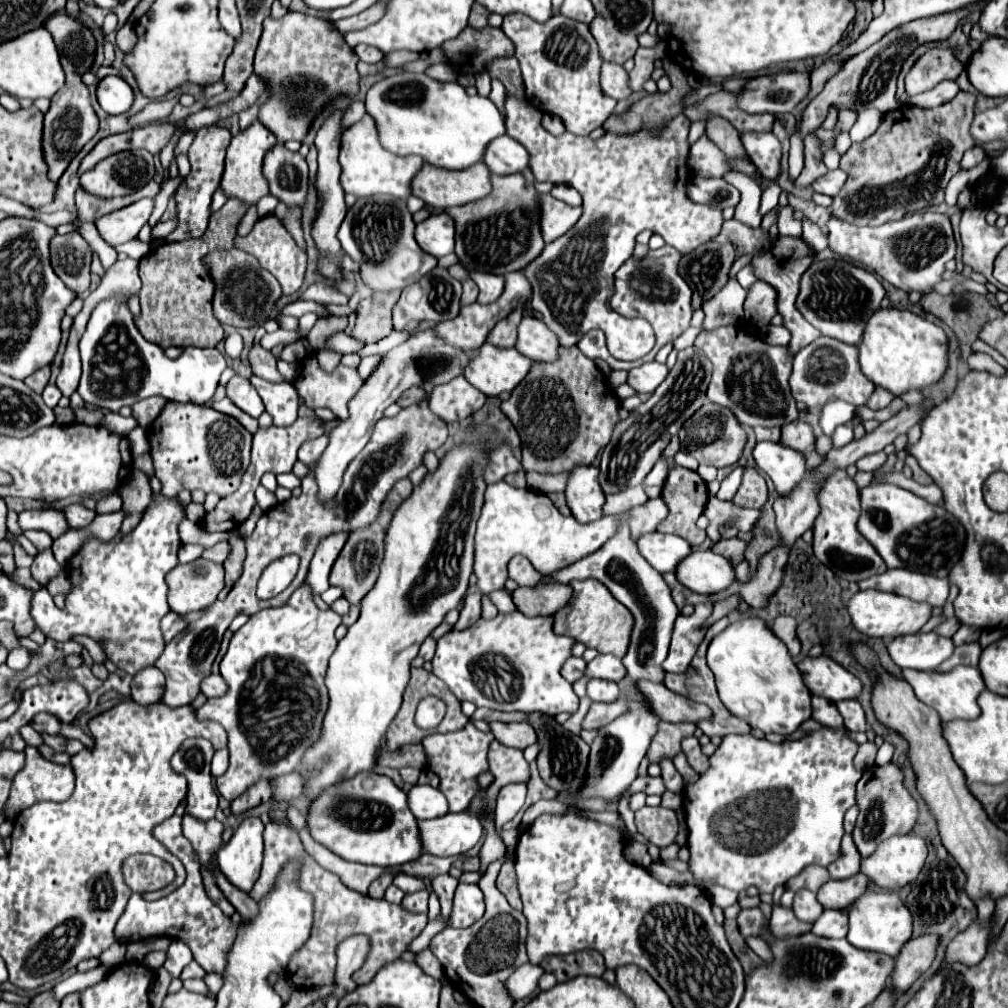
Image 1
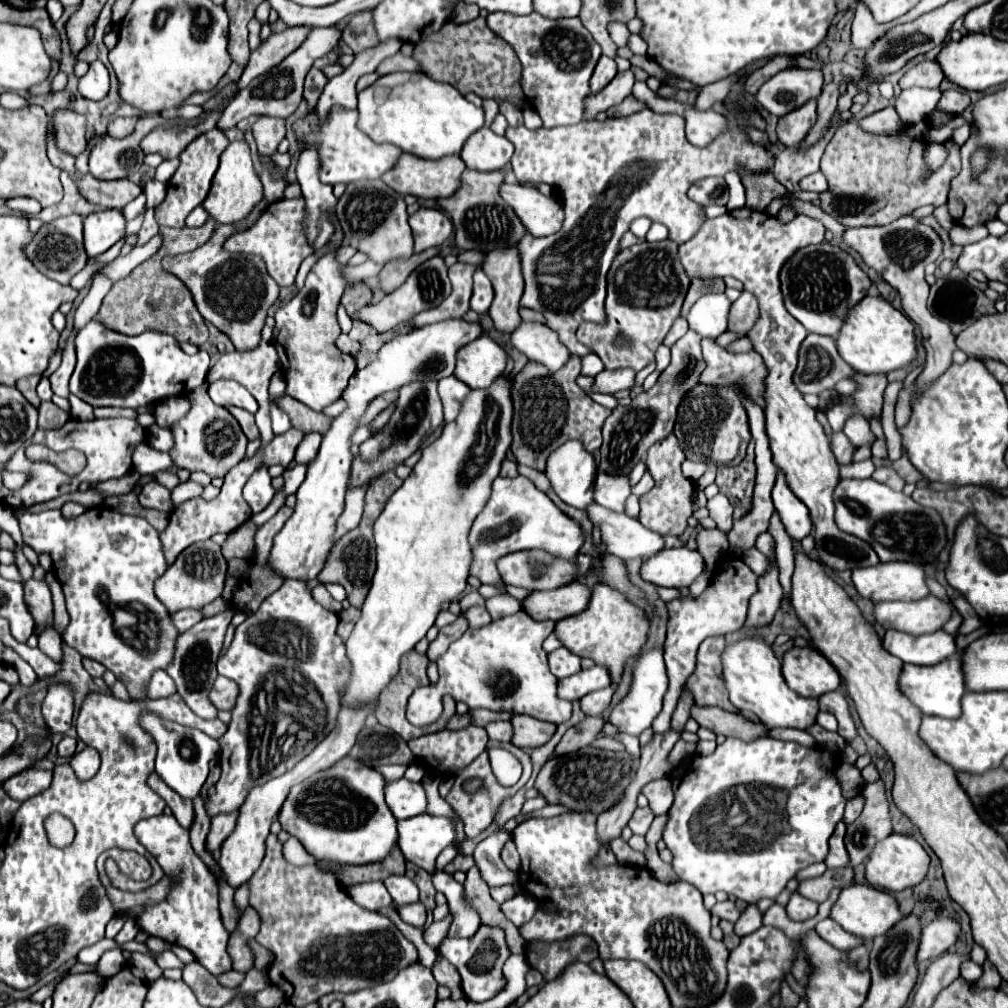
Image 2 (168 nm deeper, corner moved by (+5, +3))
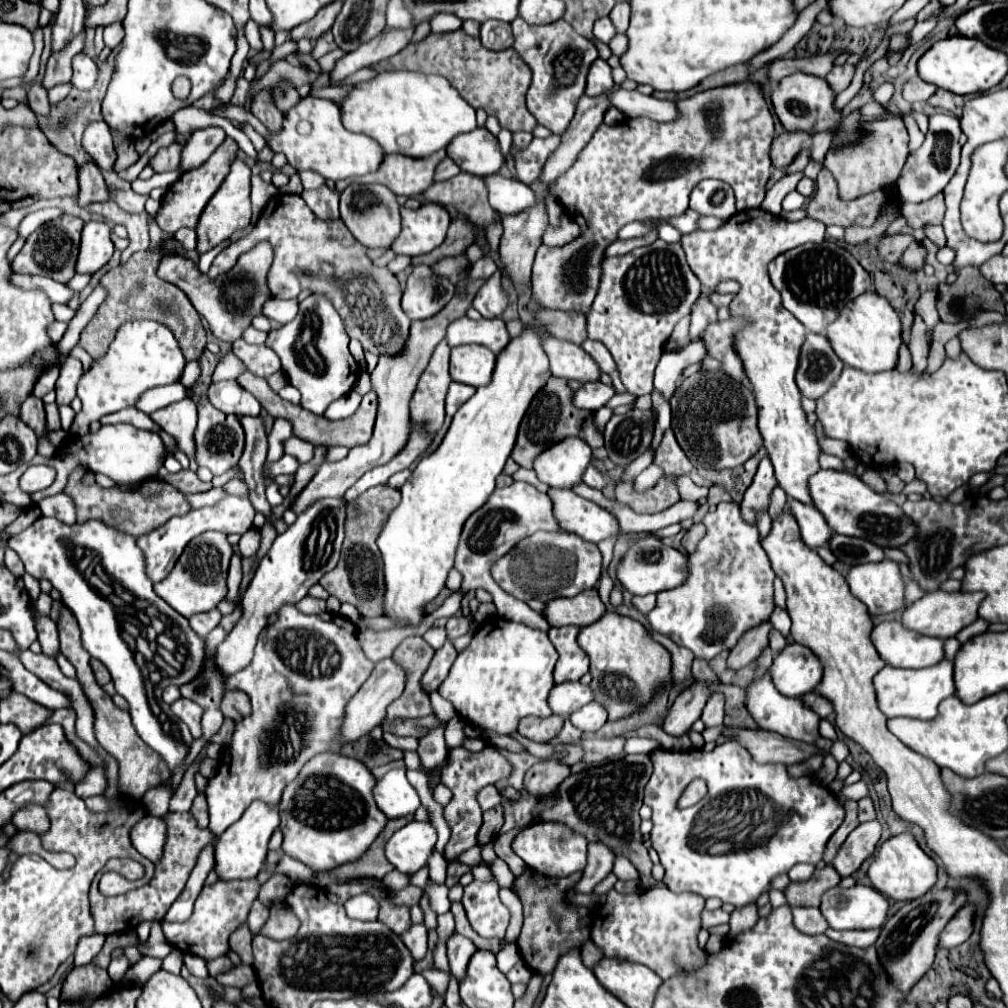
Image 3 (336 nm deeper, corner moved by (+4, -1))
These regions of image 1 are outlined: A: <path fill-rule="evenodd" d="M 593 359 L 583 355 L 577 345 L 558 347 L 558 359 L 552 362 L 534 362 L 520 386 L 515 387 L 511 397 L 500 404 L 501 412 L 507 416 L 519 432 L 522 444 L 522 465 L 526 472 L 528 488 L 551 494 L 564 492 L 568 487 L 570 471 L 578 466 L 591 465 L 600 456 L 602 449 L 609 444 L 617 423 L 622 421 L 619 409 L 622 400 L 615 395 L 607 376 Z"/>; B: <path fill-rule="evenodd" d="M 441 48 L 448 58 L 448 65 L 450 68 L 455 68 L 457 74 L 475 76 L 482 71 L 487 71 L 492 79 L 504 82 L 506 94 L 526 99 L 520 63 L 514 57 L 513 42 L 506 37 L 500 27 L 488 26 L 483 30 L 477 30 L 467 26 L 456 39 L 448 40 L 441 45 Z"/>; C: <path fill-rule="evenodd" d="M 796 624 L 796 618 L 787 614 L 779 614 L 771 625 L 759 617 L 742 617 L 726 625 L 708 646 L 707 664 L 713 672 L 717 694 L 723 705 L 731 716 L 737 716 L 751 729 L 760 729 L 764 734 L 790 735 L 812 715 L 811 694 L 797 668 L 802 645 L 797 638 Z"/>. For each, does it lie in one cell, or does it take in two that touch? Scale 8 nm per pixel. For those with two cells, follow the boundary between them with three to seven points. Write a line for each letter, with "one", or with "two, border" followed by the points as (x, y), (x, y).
A: two, border (526, 472), (536, 471), (551, 474), (562, 471), (569, 472)
B: two, border (513, 55), (496, 57), (487, 65), (486, 70)
C: two, border (770, 625), (770, 629), (786, 646), (788, 654), (796, 661)

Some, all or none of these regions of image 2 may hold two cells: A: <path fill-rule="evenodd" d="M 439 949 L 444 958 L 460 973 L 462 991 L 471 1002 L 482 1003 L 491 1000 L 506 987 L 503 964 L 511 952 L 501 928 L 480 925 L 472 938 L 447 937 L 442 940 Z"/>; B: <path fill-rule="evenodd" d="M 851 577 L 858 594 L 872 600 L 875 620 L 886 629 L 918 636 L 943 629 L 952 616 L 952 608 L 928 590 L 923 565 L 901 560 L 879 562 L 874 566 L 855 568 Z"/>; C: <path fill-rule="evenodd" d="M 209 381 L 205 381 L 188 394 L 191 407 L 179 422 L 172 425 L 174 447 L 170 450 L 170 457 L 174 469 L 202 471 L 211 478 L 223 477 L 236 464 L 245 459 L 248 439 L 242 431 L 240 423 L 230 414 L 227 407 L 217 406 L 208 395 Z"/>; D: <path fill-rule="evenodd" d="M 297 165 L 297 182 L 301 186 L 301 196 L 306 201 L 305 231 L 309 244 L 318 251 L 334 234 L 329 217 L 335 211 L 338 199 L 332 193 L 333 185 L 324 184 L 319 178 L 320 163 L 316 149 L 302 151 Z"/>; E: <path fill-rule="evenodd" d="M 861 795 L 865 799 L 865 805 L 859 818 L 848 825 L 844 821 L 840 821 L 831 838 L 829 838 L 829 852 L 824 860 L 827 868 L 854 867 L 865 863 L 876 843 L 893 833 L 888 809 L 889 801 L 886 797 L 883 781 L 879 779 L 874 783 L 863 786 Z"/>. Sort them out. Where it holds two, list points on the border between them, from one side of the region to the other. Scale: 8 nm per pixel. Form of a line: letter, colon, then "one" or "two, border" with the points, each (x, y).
A: one
B: two, border (930, 594), (909, 601), (889, 600), (876, 601), (874, 603)
C: one
D: one
E: two, border (847, 825), (843, 841), (849, 865)

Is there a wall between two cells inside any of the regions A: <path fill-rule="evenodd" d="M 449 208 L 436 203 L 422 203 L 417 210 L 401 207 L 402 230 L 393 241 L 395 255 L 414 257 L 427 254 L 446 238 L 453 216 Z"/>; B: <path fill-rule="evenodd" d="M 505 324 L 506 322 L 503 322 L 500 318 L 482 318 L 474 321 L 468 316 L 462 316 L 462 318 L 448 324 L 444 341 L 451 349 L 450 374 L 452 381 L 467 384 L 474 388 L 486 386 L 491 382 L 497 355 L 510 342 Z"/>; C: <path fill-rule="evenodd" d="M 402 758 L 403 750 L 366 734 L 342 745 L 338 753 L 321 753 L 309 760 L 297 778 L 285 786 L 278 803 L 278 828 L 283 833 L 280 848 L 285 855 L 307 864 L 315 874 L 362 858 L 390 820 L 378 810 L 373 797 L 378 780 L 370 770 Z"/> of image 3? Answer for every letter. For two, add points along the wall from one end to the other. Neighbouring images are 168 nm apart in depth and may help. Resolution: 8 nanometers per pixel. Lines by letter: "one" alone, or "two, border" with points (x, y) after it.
A: one
B: two, border (451, 349), (461, 344), (480, 342), (496, 355)
C: two, border (338, 752), (358, 759), (369, 770)

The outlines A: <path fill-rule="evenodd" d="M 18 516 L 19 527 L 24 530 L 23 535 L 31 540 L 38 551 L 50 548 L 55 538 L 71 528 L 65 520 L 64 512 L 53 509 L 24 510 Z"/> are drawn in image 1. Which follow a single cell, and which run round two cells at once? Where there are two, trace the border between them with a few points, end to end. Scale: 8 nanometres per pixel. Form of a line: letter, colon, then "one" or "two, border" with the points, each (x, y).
A: two, border (24, 530), (43, 530), (53, 540)

